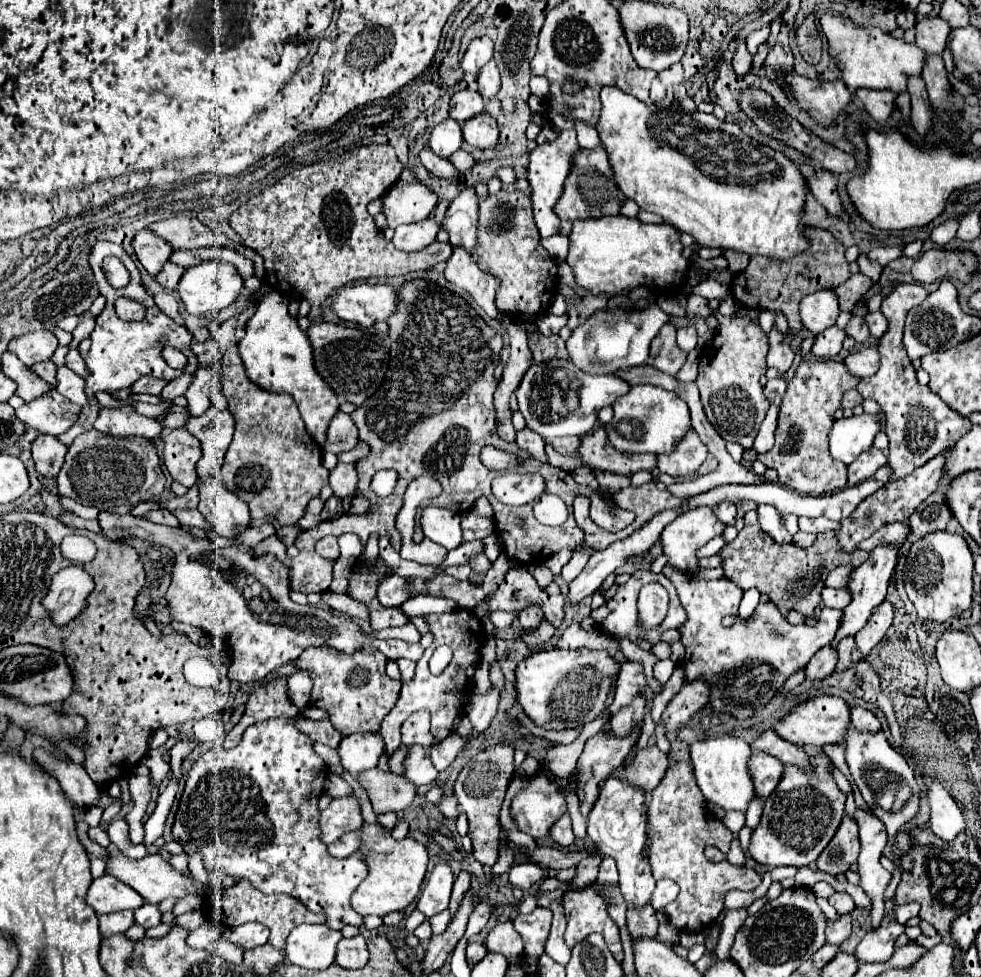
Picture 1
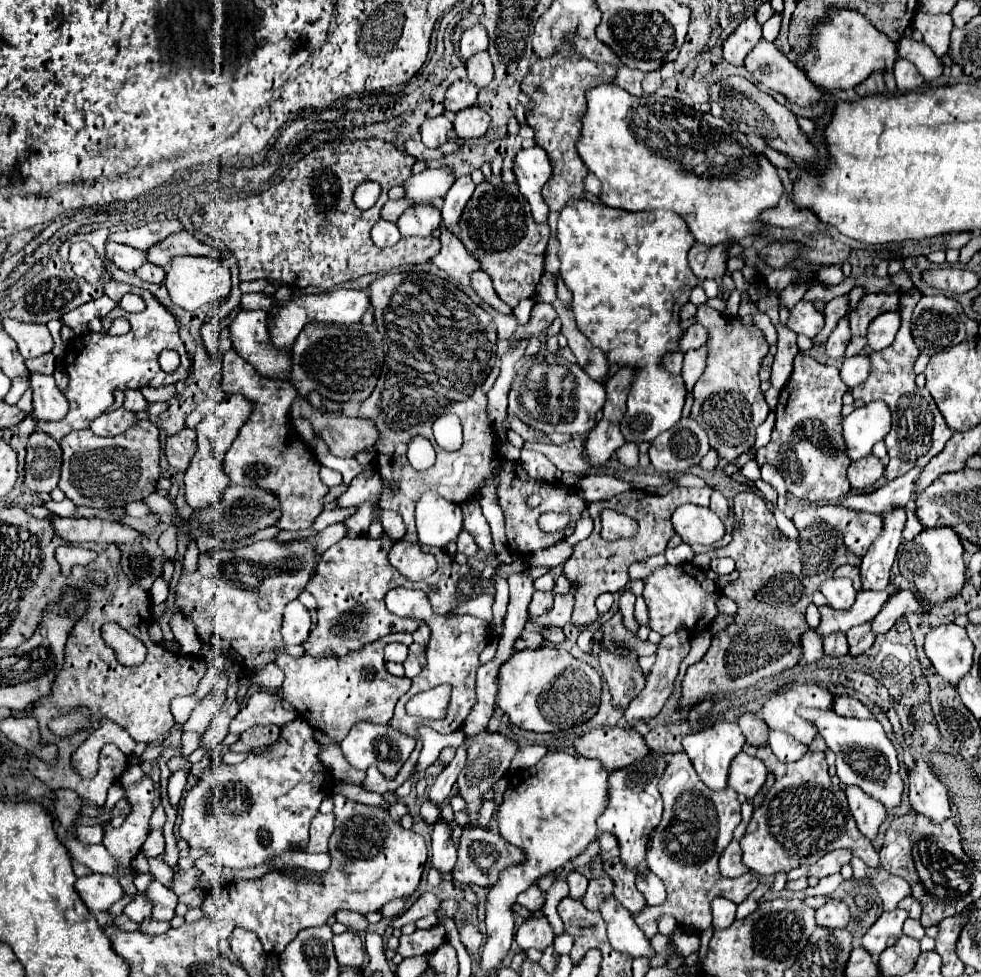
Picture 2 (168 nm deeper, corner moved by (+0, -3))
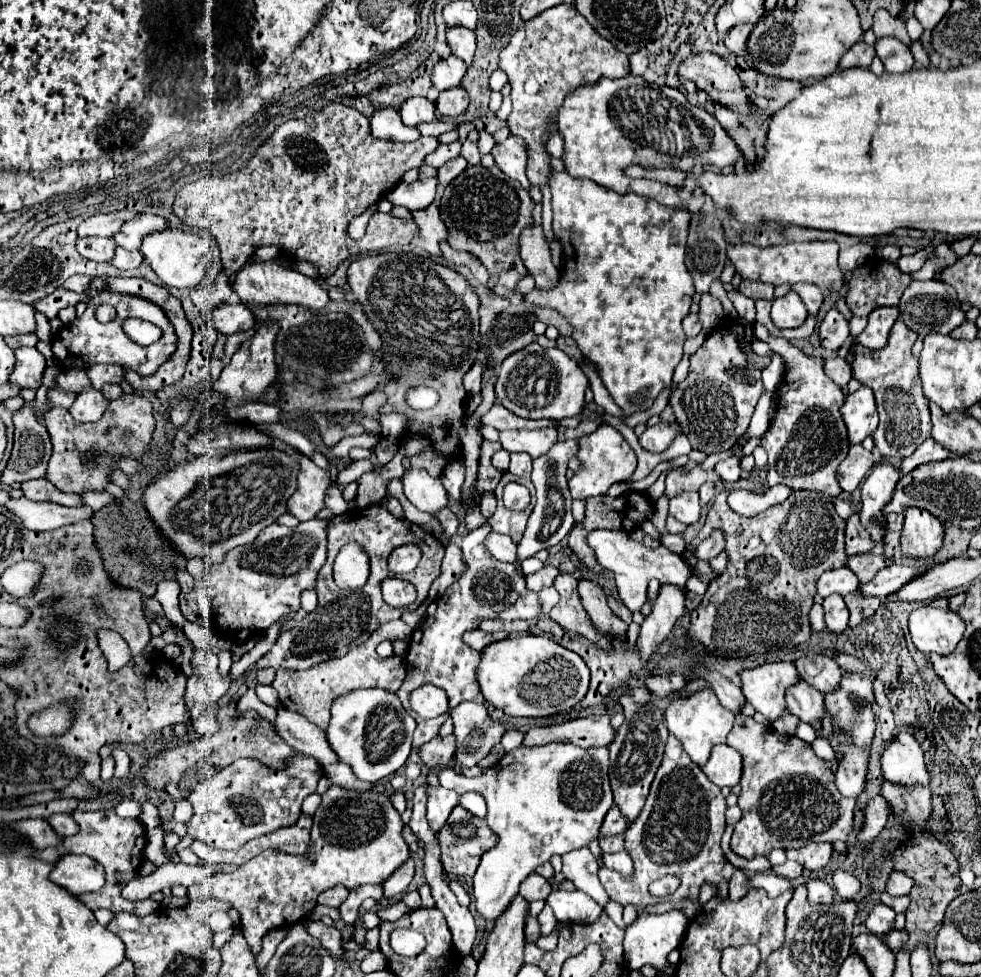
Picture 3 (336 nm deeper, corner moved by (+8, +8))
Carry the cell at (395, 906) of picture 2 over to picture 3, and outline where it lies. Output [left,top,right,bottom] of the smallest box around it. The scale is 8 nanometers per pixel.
[382,858,414,900]

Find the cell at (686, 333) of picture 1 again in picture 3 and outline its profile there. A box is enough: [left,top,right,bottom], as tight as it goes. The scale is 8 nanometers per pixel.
[682,314,702,338]

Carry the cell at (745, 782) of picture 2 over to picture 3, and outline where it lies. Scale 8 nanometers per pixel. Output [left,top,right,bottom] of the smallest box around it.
[702,744,742,788]

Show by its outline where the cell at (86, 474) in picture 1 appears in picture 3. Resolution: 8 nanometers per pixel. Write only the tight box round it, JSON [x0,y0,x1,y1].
[44,394,156,492]

